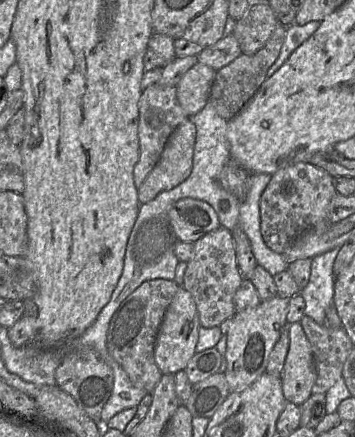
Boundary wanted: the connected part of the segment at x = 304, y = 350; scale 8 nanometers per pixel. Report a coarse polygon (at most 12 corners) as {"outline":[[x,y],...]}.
{"outline":[[289,325],[281,375],[287,400],[301,406],[317,379],[311,344]]}

